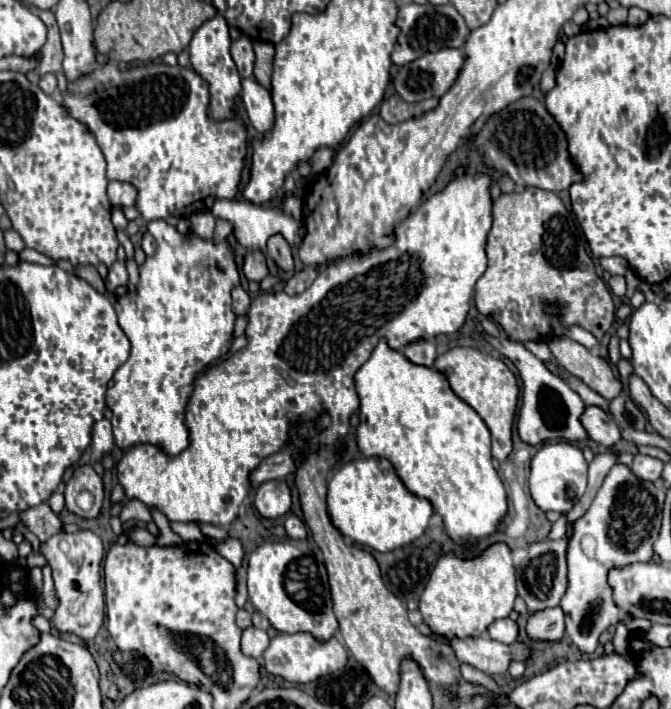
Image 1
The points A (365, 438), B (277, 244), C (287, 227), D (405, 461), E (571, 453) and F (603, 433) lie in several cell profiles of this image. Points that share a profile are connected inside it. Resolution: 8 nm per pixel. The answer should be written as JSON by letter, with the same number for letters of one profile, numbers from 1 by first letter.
{"A":1,"B":2,"C":3,"D":1,"E":4,"F":5}

